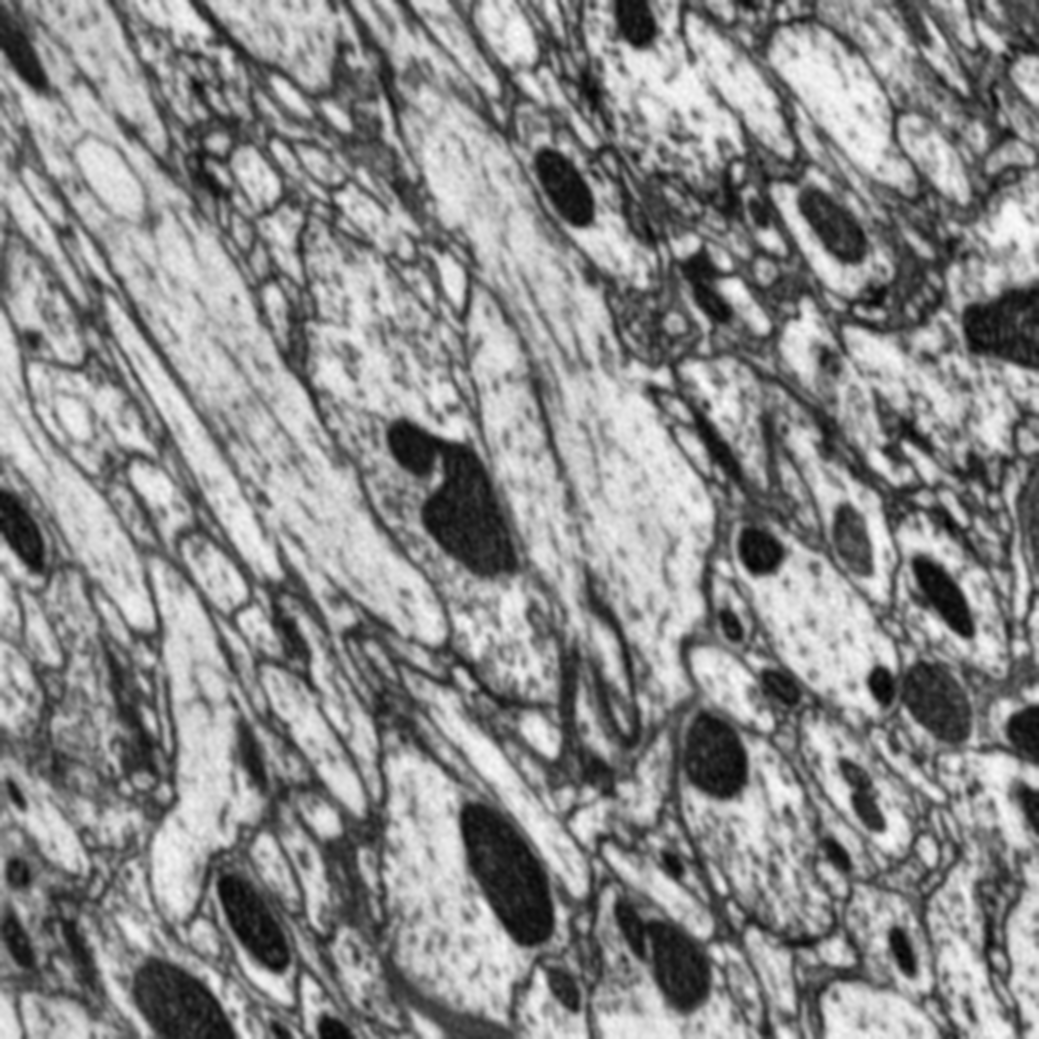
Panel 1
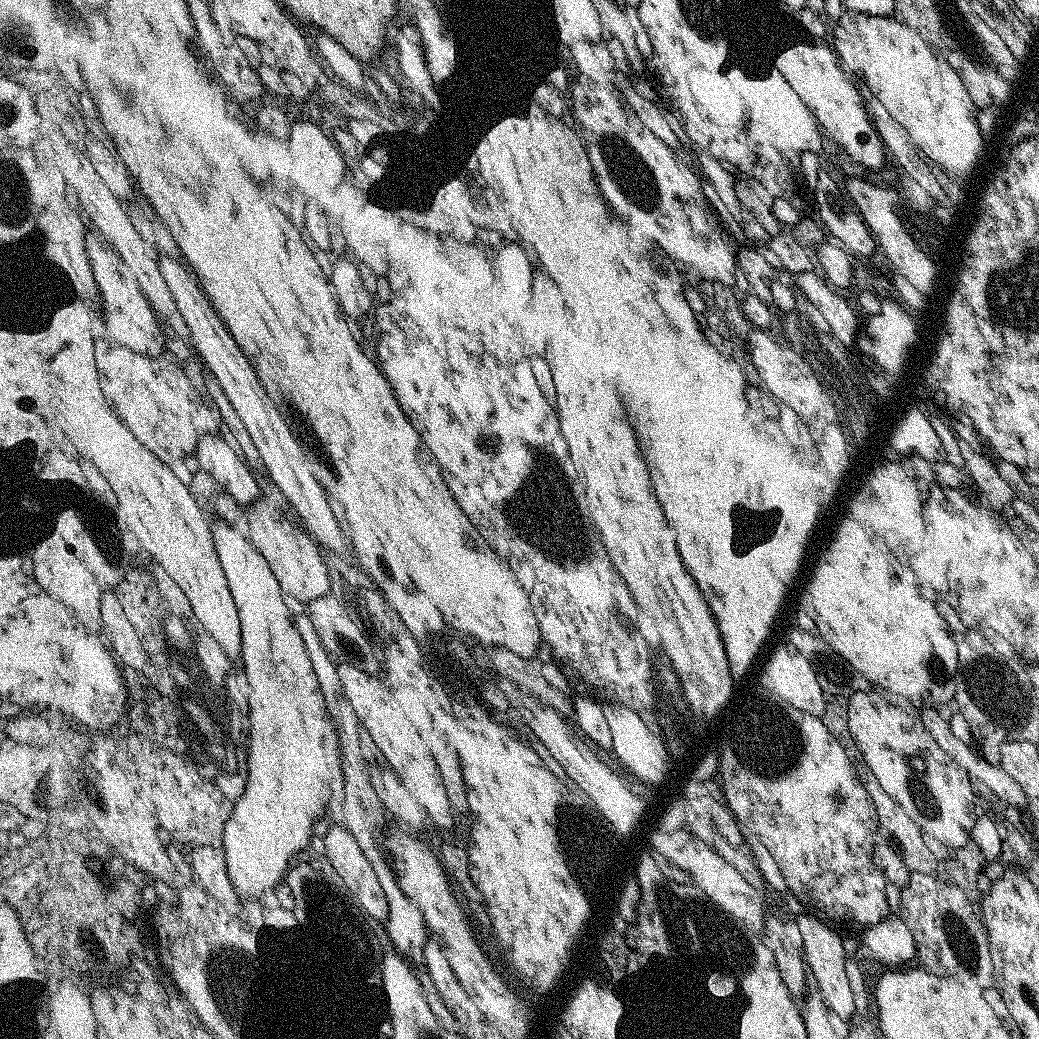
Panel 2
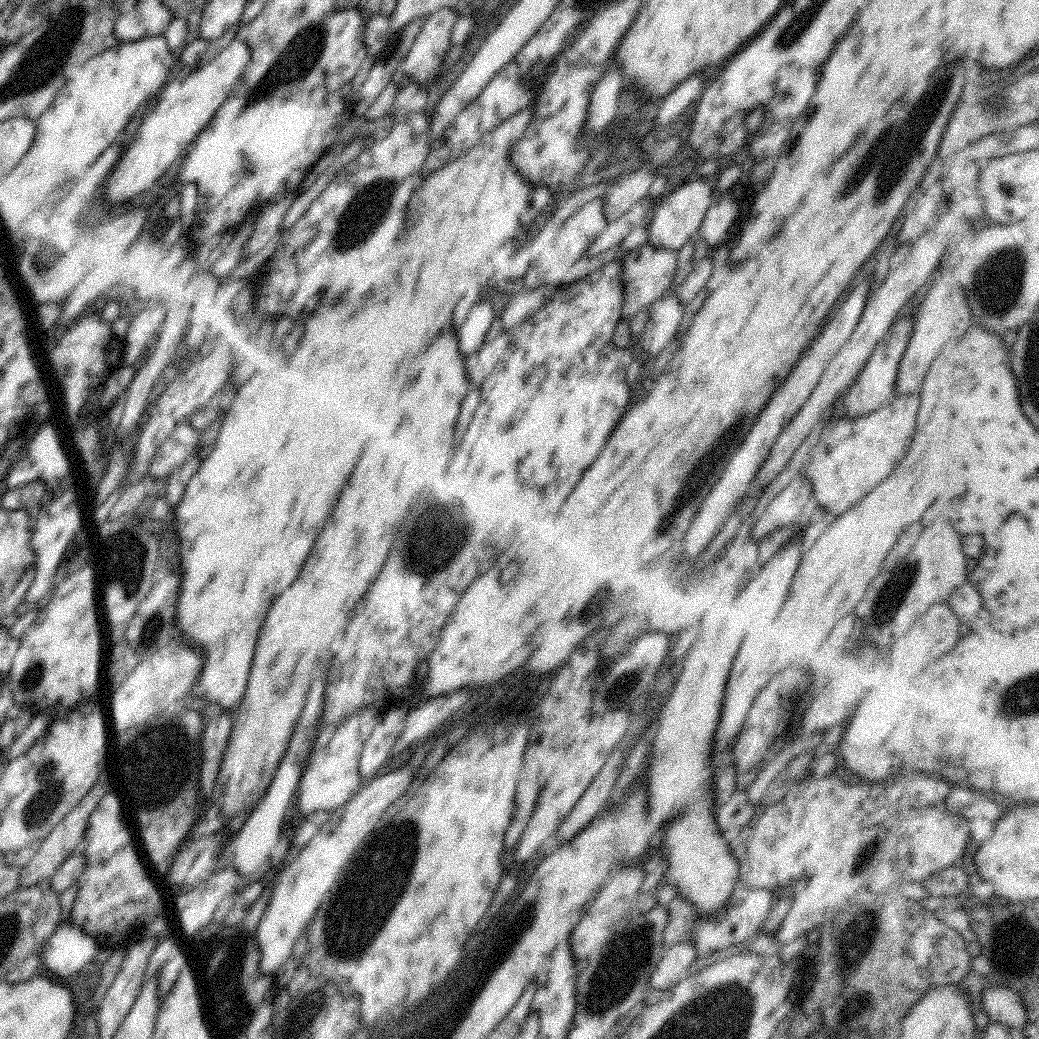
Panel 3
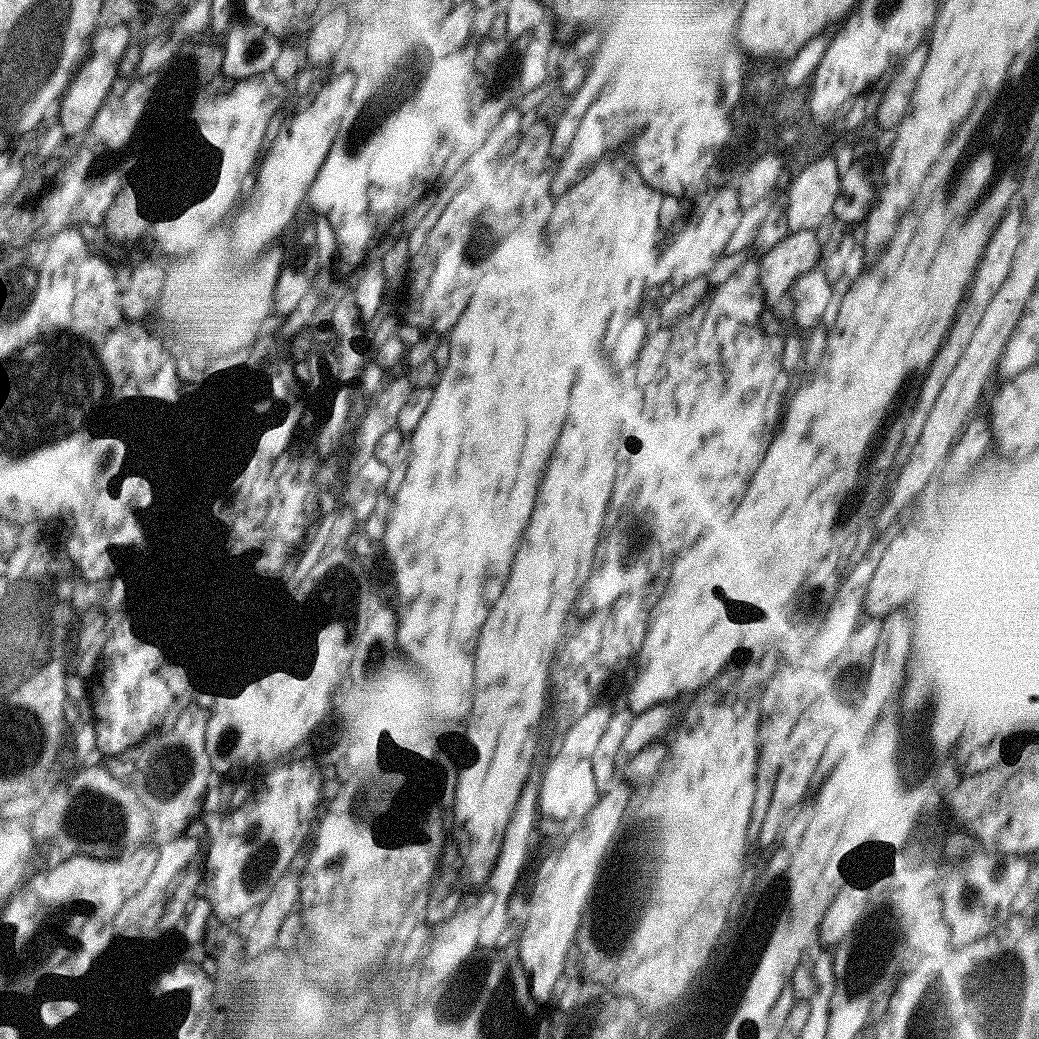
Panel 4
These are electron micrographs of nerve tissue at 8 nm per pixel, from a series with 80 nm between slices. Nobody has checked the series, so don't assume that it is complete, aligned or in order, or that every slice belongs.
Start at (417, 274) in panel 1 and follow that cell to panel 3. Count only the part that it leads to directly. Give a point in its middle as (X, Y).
(521, 306)

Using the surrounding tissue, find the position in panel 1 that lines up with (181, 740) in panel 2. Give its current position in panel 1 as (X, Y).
(99, 743)

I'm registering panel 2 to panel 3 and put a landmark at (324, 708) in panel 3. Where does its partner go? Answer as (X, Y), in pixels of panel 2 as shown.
(646, 686)

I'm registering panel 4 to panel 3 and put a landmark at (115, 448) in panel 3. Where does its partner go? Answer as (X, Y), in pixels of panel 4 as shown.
(310, 496)

